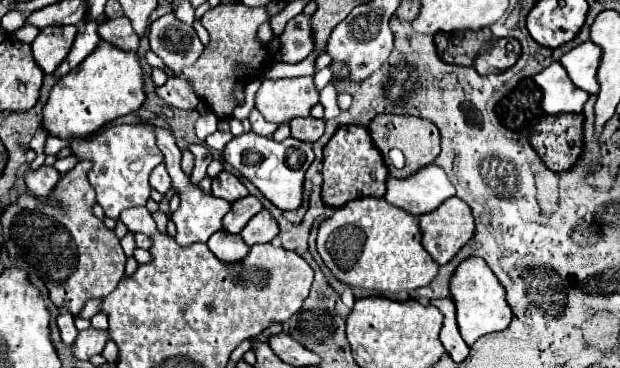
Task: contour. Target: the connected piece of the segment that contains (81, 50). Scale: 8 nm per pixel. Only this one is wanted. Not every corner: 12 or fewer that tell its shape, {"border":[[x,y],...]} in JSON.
{"border":[[96,21],[80,25],[66,61],[56,69],[56,79],[78,67],[100,43]]}

